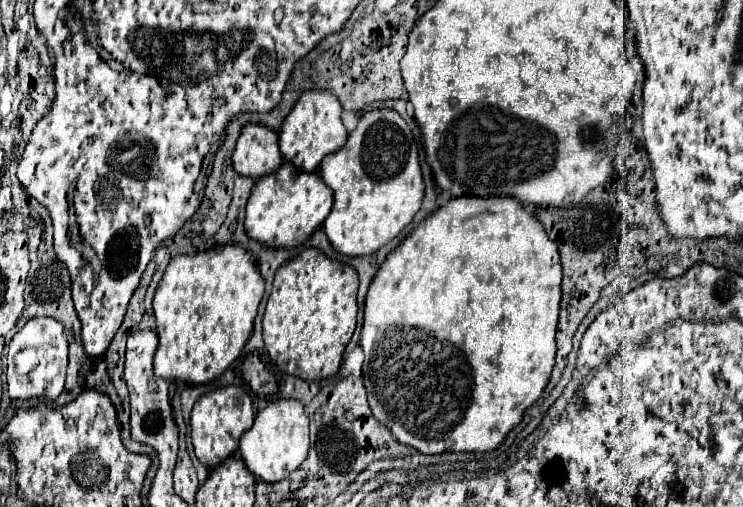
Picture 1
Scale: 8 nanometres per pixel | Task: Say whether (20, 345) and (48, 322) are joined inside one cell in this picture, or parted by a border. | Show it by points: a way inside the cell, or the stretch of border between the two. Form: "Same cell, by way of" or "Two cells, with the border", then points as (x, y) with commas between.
Same cell, by way of (43, 340)

